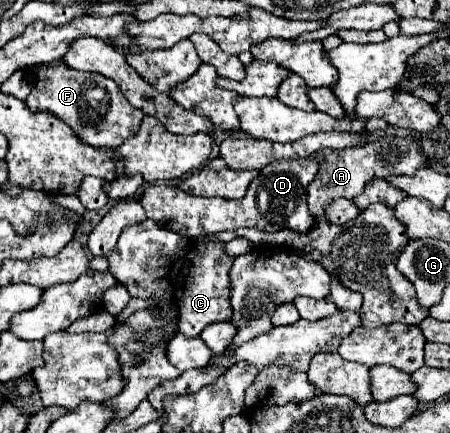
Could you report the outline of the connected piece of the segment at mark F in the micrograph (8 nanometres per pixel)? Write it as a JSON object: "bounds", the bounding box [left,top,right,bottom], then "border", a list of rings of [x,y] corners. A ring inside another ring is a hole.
{"bounds":[26,61,142,151],"border":[[[52,61],[48,65],[34,65],[26,69],[26,79],[30,89],[30,95],[26,97],[26,103],[32,111],[48,111],[54,113],[58,119],[62,119],[68,127],[74,129],[74,133],[88,145],[116,151],[118,145],[132,137],[140,123],[142,123],[142,109],[132,107],[126,97],[122,95],[120,87],[98,73],[84,73],[70,69],[64,61]]]}

